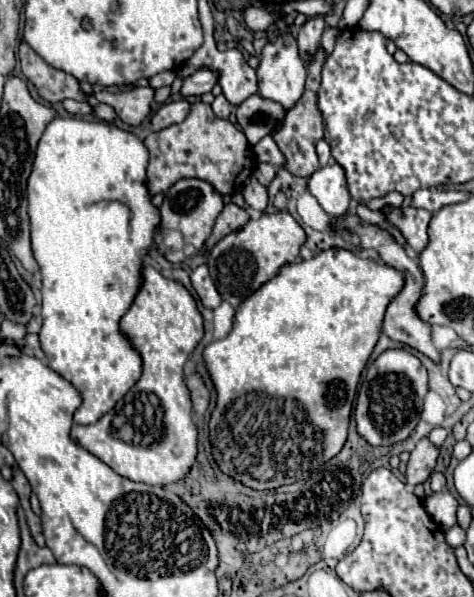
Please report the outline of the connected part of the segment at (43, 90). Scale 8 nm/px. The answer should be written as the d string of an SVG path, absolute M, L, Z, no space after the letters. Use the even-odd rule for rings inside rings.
M24 41L20 43L18 57L20 57L20 67L24 77L36 87L38 95L48 103L64 101L64 99L86 101L86 95L80 89L80 81L48 65L28 43Z

